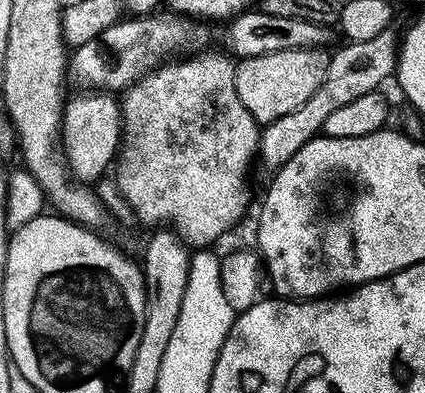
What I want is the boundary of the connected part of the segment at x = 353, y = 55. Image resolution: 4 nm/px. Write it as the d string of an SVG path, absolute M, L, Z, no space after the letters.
M390 27L371 39L360 42L348 40L335 54L332 52L328 56L325 79L321 87L317 87L317 91L313 91L313 95L309 95L309 99L301 103L301 107L297 107L297 111L289 111L289 115L281 115L281 119L268 121L262 126L258 156L261 165L263 161L265 168L278 171L286 161L293 159L293 155L297 155L297 151L301 151L301 147L305 147L305 143L323 133L325 119L329 119L333 111L345 107L345 103L353 103L353 99L361 99L361 95L376 92L382 81L387 81L390 77L392 80L397 69L401 44L394 31L395 29Z

